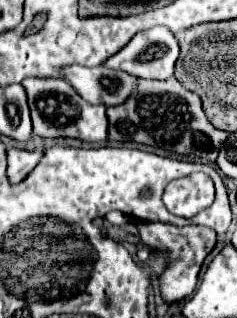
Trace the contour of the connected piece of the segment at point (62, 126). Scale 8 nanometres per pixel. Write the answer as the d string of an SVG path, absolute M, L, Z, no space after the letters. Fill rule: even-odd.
M26 78L22 82L28 106L32 114L34 134L40 138L78 138L82 142L104 142L108 140L108 118L104 106L88 104L68 82L60 78Z

